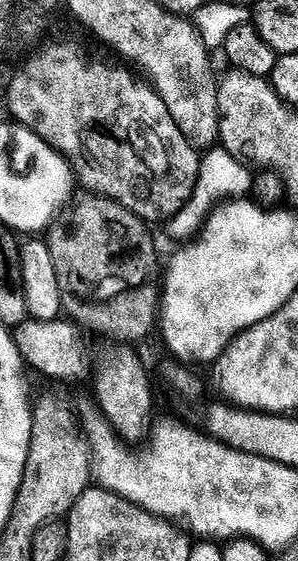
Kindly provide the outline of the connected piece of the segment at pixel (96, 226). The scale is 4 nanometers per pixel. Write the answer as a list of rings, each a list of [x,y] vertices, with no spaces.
[[[83,195],[71,209],[71,221],[61,221],[52,224],[45,242],[56,279],[64,294],[79,297],[82,301],[107,302],[149,281],[151,268],[155,265],[155,241],[147,230],[150,229],[148,222],[142,221],[136,213],[107,197]]]

